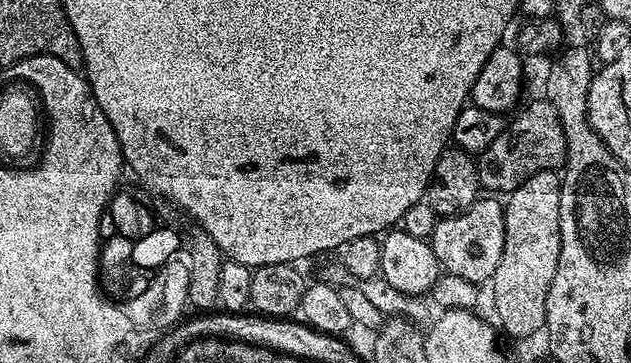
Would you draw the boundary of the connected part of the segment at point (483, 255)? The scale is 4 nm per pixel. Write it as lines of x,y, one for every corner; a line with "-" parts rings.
483,195
465,212
436,220
429,244
443,273
461,275
461,279
476,283
490,282
497,271
497,263
501,263
501,251
505,251
504,208
504,202
498,196

